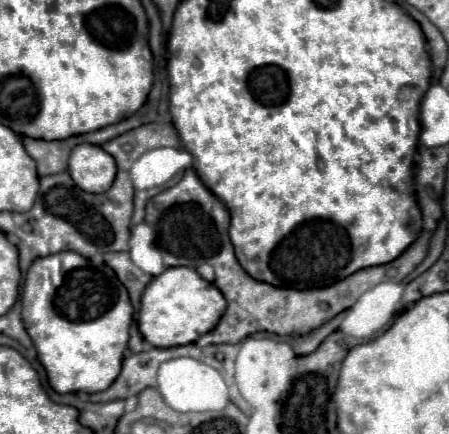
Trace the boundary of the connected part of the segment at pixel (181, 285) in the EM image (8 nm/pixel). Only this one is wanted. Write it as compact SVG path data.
M168 268L146 286L140 300L138 328L144 340L156 348L192 344L218 324L226 312L226 304L222 292L212 282L206 282L194 268Z

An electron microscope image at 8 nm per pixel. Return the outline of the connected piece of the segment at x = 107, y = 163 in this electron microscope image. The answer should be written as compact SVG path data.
M80 144L72 150L68 160L68 172L78 188L84 192L100 194L106 192L116 176L114 158L100 146Z

